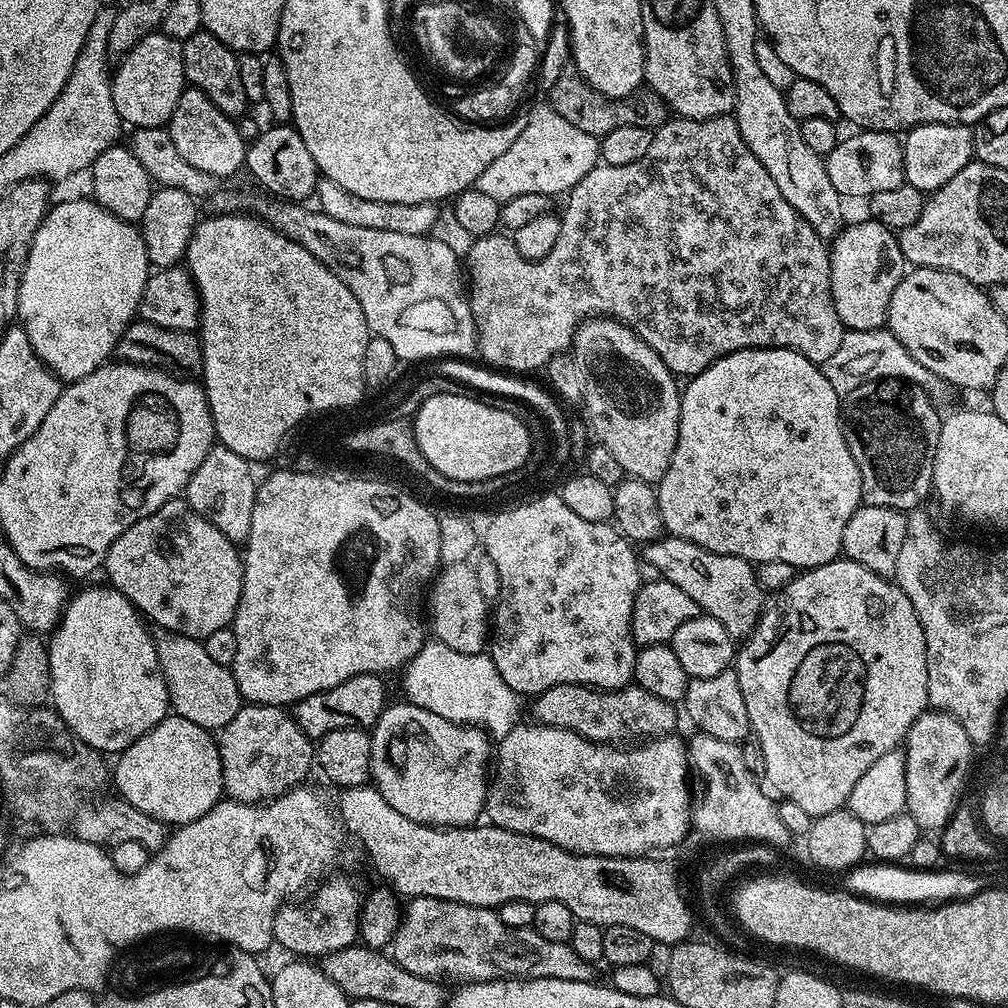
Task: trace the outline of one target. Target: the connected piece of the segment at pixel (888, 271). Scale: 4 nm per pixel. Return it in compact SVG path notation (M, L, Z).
M863 219L841 228L835 240L831 241L832 253L828 256L827 291L832 311L838 314L845 329L853 332L873 332L887 325L890 298L906 274L906 261L897 233L877 220Z

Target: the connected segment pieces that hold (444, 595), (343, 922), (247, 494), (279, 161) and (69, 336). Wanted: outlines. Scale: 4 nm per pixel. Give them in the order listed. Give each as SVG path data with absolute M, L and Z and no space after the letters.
M471 563L444 564L439 569L426 596L426 616L430 621L431 635L433 632L436 635L433 637L450 646L450 650L458 650L462 654L485 651L490 636L490 602L478 586L478 574Z
M329 875L319 885L321 888L305 904L288 902L276 911L272 923L273 941L281 943L286 950L300 958L323 958L331 952L357 943L360 933L362 892L359 892L346 877L336 875Z
M214 446L210 454L202 458L202 466L194 470L186 489L188 505L214 526L218 526L218 530L222 530L222 534L226 534L226 538L230 538L237 546L247 541L254 514L258 480L257 477L252 477L252 468L253 465L234 454L234 450Z
M280 122L276 128L265 127L256 141L246 148L246 172L249 172L265 193L289 202L304 202L315 193L318 169L306 142L296 133L295 127Z
M91 198L53 203L32 239L18 294L18 320L34 354L64 382L86 378L86 374L109 363L116 343L137 319L149 275L146 246L135 223L110 214Z

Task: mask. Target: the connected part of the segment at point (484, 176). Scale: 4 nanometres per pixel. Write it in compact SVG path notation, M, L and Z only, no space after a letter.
M542 102L538 106L534 108L530 108L527 111L526 114L526 126L523 127L523 130L521 134L518 134L518 138L514 140L510 144L510 149L506 150L505 154L502 154L501 157L496 158L494 162L490 164L482 172L482 174L479 175L479 178L477 178L475 187L480 189L482 191L482 194L489 195L490 198L494 198L495 201L498 201L500 203L504 203L506 201L509 201L512 197L517 197L518 194L542 194L543 196L554 196L554 194L566 194L571 191L571 188L575 186L578 182L582 180L592 170L596 167L596 165L599 163L599 139L595 136L592 136L590 134L583 133L582 130L579 130L575 128L575 126L571 125L570 122L566 121L566 118L562 118L560 114L556 110L552 108L552 106L549 103Z

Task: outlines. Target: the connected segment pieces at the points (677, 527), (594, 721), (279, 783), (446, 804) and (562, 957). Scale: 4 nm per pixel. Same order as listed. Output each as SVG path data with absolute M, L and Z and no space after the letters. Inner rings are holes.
M743 348L741 352L724 356L697 376L691 377L683 385L680 394L678 442L674 446L670 466L655 489L663 531L694 542L714 554L751 560L756 566L764 562L788 562L794 569L803 570L817 568L837 559L841 555L842 530L846 530L850 514L854 514L862 503L862 474L858 474L858 462L854 462L854 454L850 454L844 427L840 424L841 403L841 393L830 386L823 367L811 364L805 356L789 348Z
M559 684L550 686L545 692L539 693L532 704L531 719L537 724L553 724L571 732L577 732L582 738L596 740L599 744L620 742L624 732L632 738L655 738L667 736L673 731L676 724L676 712L669 701L658 698L658 694L650 694L650 690L639 686L629 686L615 690L601 690L582 684Z
M245 703L228 725L218 732L220 761L222 762L222 782L224 796L240 804L263 804L283 796L284 793L297 787L300 780L311 768L314 768L314 744L308 735L296 725L296 721L283 707L275 704Z
M407 702L389 703L378 718L378 722L370 730L372 738L372 775L371 783L376 791L386 798L398 814L410 818L414 822L432 824L435 828L466 828L477 823L476 820L485 815L484 799L488 796L490 757L493 745L483 728L467 724L455 724L446 718L438 718L438 714L430 714L430 710L422 710L422 706L414 706Z
M418 896L407 901L400 917L400 924L392 936L390 945L391 959L402 970L410 970L415 976L444 978L453 976L456 982L475 982L478 980L533 980L534 978L562 978L563 980L592 980L593 965L588 964L578 954L574 954L571 943L550 942L542 938L532 928L511 928L502 922L499 911L491 908L479 908L469 904L459 904L447 900L445 904L436 904L438 898L432 898L432 908L428 908L428 896Z

